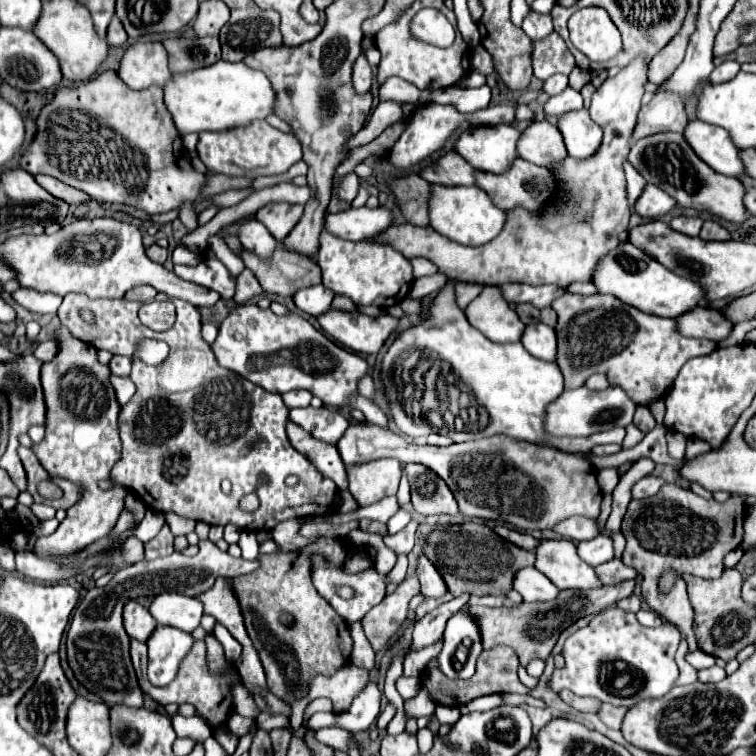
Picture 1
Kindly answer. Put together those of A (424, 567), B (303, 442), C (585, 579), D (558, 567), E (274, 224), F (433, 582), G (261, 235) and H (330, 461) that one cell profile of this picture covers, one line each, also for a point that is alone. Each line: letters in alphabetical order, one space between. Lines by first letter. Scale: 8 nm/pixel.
A F
B H
C D
E
G

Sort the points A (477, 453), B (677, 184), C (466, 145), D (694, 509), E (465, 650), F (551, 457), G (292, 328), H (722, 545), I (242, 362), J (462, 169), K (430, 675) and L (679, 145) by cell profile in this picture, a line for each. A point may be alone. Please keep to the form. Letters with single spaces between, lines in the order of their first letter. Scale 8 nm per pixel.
A F
B L
C
D H
E
G I
J
K

